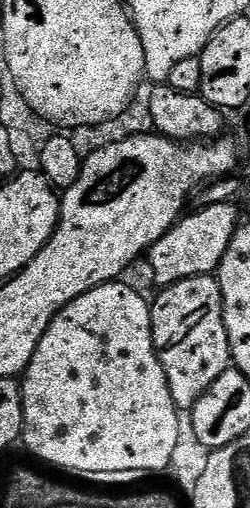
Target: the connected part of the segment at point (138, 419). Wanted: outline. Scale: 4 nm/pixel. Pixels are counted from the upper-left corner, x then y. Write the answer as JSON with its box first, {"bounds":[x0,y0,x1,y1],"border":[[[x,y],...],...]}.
{"bounds":[21,282,183,472],"border":[[[123,282],[101,284],[88,294],[80,294],[64,310],[56,314],[56,318],[48,326],[44,338],[40,338],[40,346],[36,346],[36,354],[32,354],[32,362],[21,377],[22,401],[24,402],[24,445],[38,460],[46,464],[55,464],[58,468],[67,468],[70,472],[163,472],[170,467],[170,459],[176,450],[176,442],[180,438],[183,421],[178,421],[180,409],[172,402],[172,390],[168,390],[168,378],[164,374],[164,366],[158,357],[152,334],[152,318],[150,317],[149,299],[145,300],[134,288]]]}

